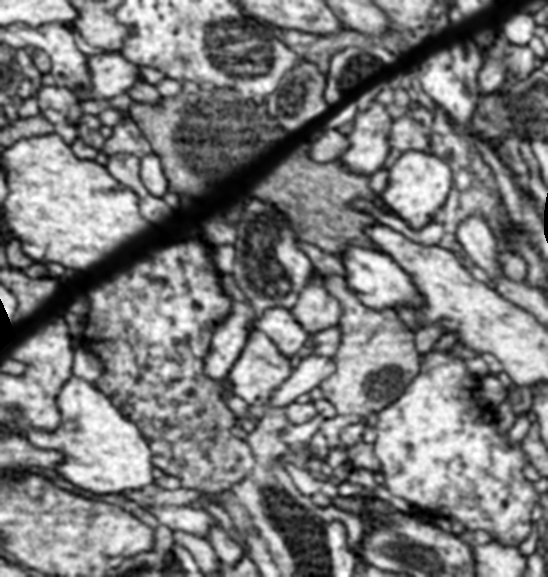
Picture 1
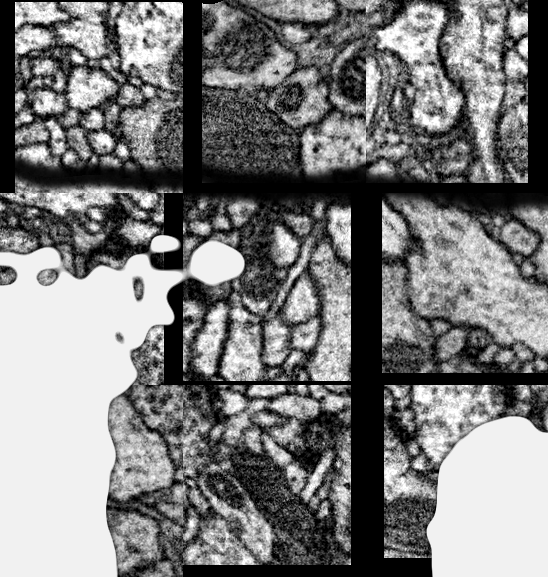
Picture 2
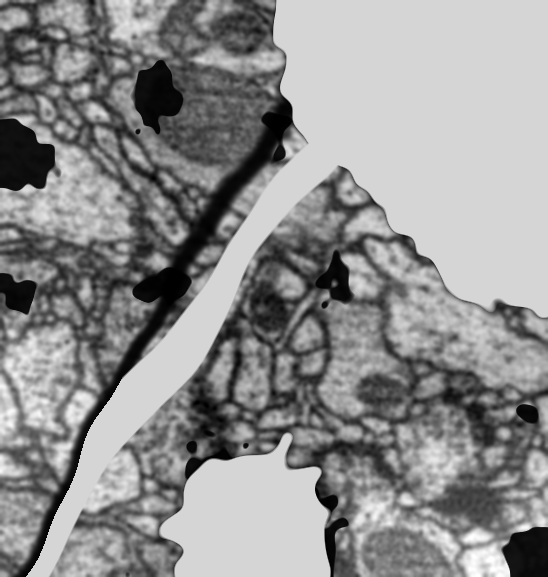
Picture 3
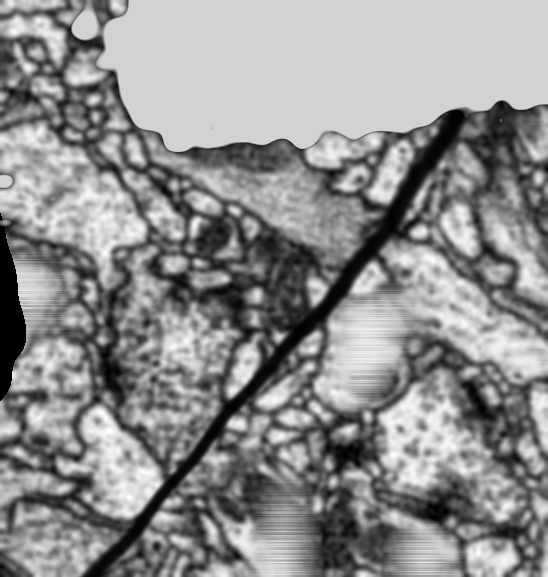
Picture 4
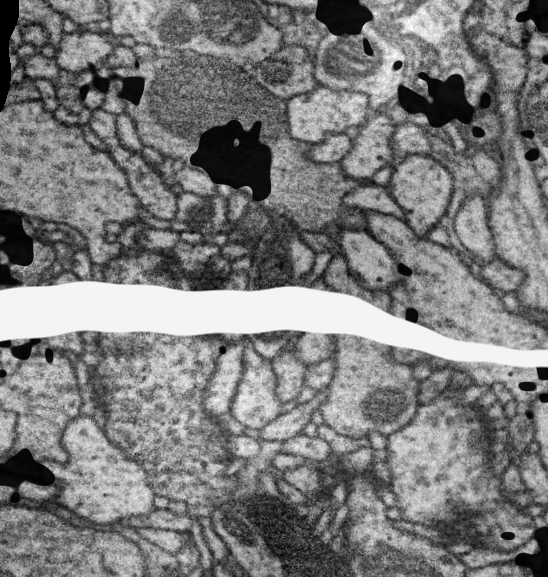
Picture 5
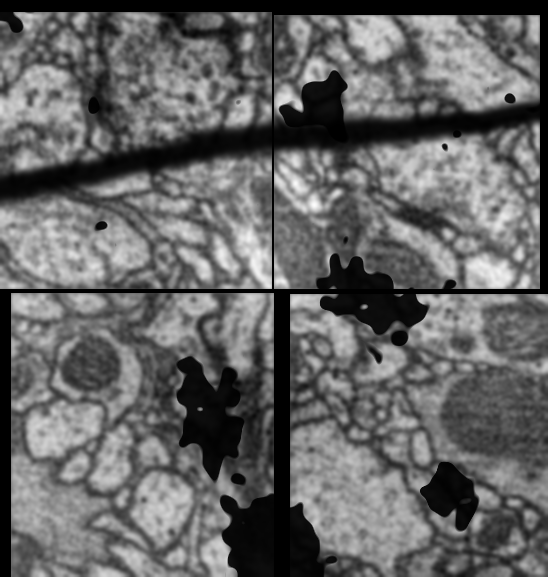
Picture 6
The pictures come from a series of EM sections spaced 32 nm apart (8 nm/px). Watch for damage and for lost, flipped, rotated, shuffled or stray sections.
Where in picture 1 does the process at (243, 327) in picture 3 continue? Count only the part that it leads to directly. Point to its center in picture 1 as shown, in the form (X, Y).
(263, 368)

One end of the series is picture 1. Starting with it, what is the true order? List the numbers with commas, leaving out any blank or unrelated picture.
1, 6, 4, 5, 2, 3

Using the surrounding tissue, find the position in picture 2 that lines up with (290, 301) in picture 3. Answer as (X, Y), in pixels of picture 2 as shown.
(281, 268)

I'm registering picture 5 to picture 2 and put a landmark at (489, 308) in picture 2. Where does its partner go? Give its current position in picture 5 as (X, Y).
(471, 336)

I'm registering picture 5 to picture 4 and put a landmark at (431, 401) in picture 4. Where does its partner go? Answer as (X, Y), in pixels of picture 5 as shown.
(441, 423)

